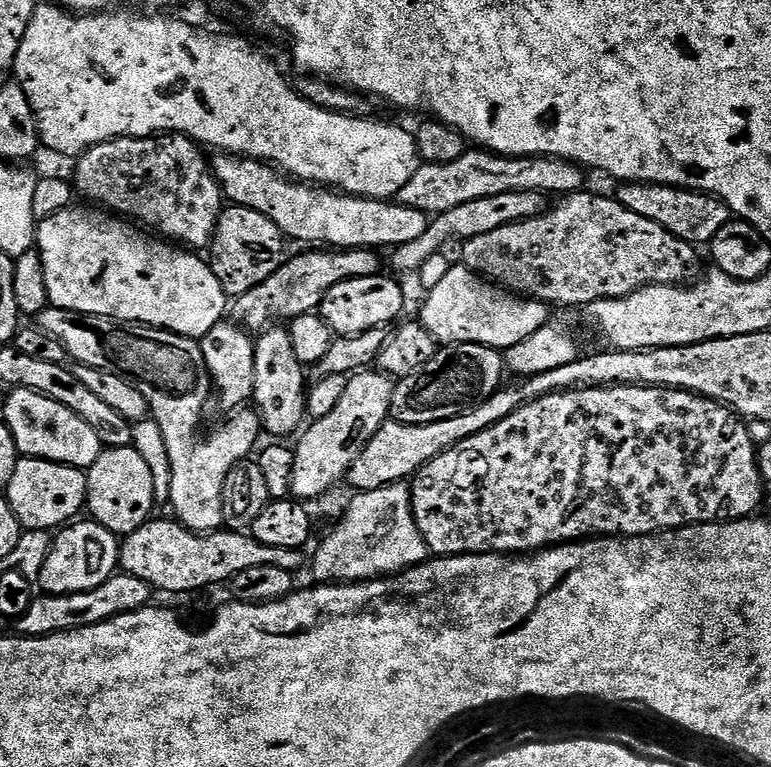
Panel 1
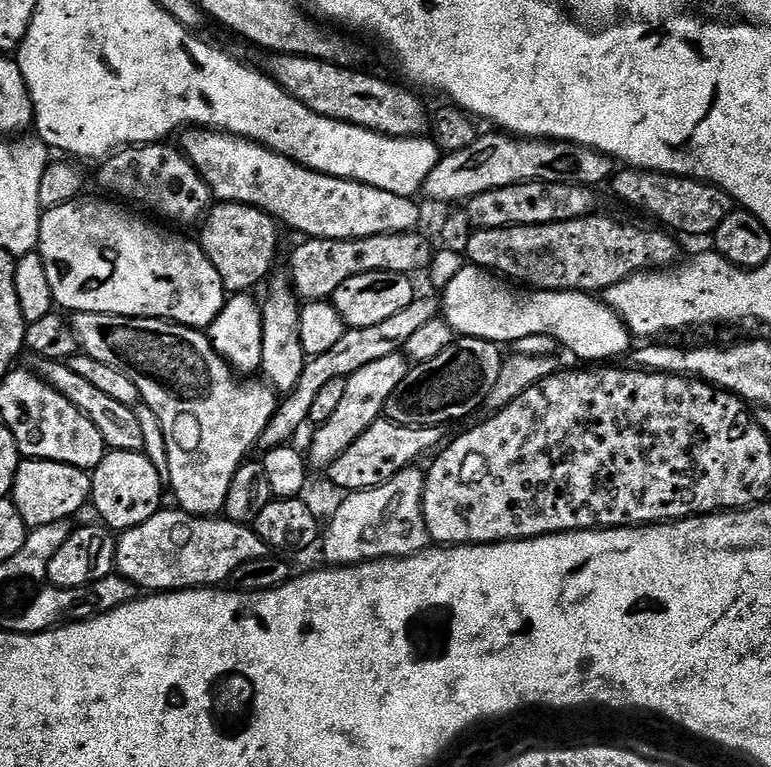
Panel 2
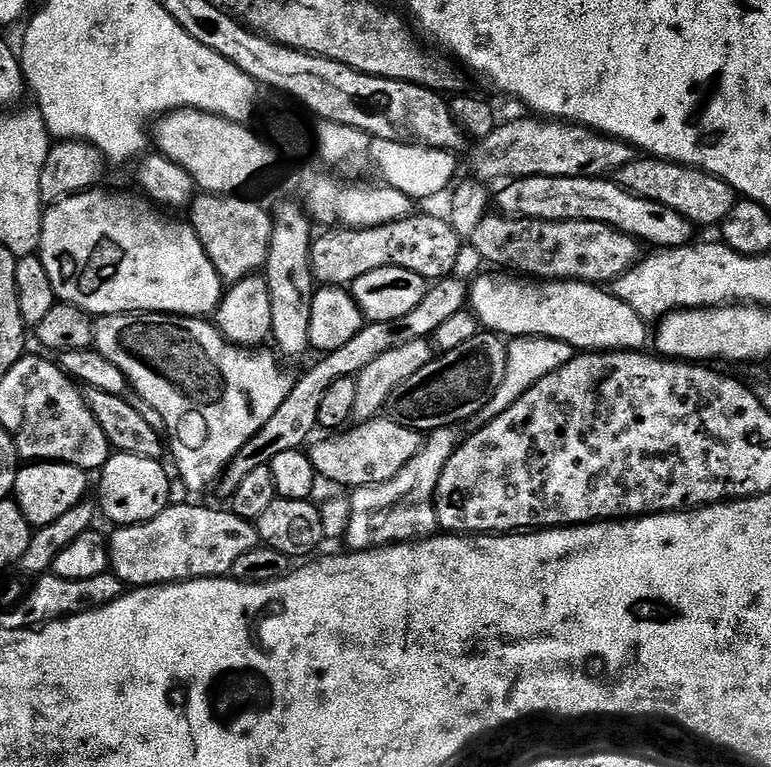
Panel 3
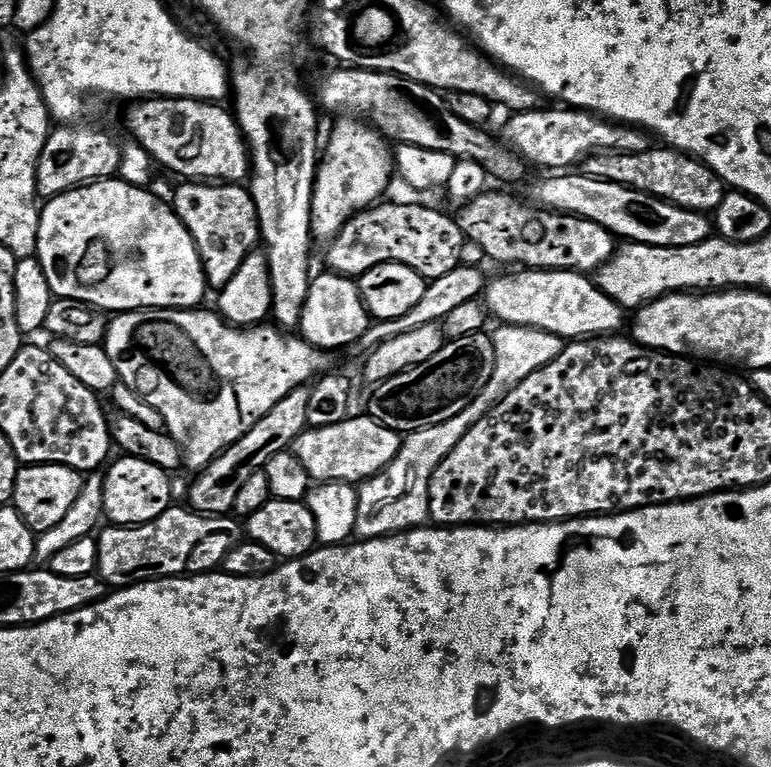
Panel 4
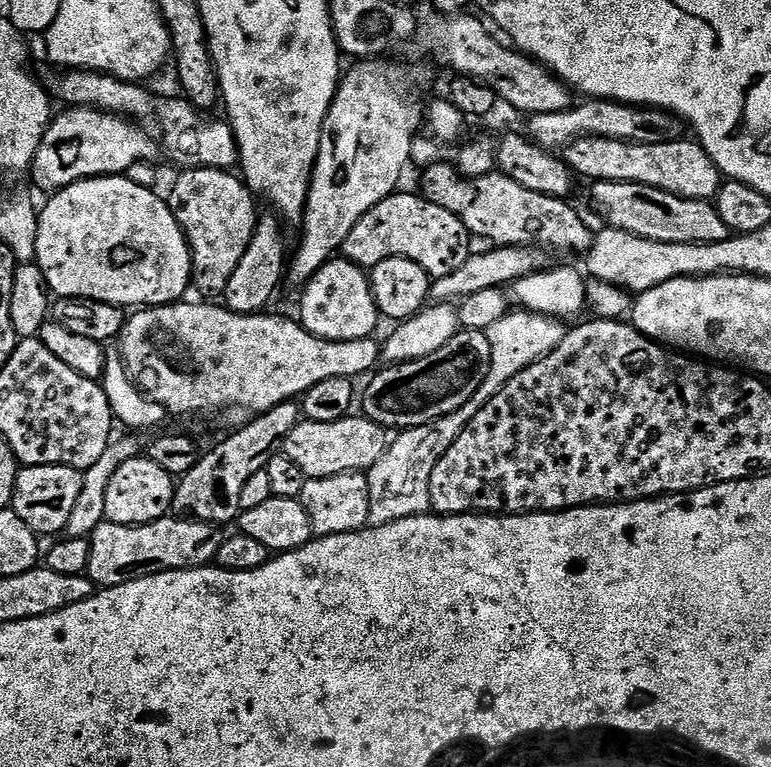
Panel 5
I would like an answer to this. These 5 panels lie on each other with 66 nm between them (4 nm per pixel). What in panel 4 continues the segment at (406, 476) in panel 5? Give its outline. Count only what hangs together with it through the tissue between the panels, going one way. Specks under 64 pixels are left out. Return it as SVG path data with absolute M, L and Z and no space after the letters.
M500 324L497 332L491 333L494 346L494 374L490 374L490 382L462 410L462 414L454 414L450 422L438 422L438 426L426 426L417 432L409 432L403 437L394 462L385 472L379 472L374 478L359 485L360 501L358 502L358 518L355 535L360 540L373 540L379 536L393 536L395 532L408 532L411 528L422 528L429 523L430 517L430 482L434 470L452 453L454 446L466 438L466 434L495 404L518 382L526 382L534 370L542 370L554 358L558 358L562 347L561 337L550 334L546 330L527 328L517 324Z

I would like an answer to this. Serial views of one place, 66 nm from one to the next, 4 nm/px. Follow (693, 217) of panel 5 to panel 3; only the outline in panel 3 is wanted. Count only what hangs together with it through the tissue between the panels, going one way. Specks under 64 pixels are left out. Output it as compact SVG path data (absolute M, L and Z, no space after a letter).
M517 176L509 179L507 183L496 192L495 211L501 216L518 220L549 220L550 222L570 222L571 220L585 220L586 222L602 222L618 231L632 236L638 242L648 246L662 248L681 248L683 244L693 243L694 226L684 216L677 212L663 208L649 200L643 200L632 192L626 191L612 178L597 178L595 176L579 176L578 178L550 178L549 176Z

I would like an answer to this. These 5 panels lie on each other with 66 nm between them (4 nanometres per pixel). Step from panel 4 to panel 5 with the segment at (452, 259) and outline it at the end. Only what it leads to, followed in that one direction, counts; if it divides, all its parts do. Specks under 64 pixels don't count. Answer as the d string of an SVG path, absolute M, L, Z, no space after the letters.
M405 190L387 196L378 206L374 206L346 234L342 256L352 261L359 268L371 270L378 262L386 262L386 258L406 258L410 262L418 262L429 277L437 278L446 274L454 274L462 262L466 262L473 251L473 237L467 226L450 210L442 210L442 206L434 206L434 202L424 199L423 195L411 196Z

